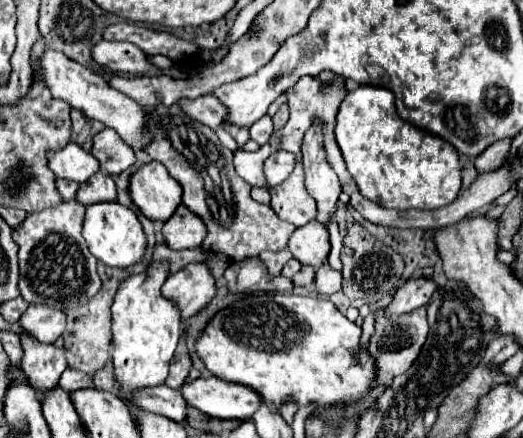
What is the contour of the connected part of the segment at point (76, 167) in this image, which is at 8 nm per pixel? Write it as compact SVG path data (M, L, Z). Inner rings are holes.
M67 143L65 149L49 153L49 169L61 179L85 183L93 173L99 171L99 165L89 151L81 149L77 143Z

